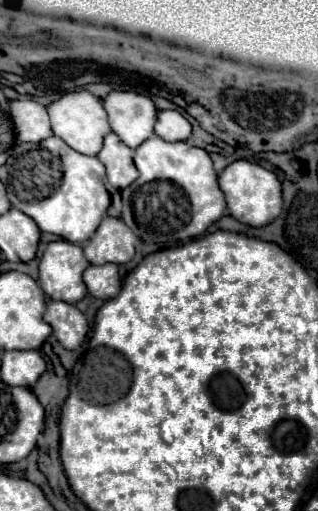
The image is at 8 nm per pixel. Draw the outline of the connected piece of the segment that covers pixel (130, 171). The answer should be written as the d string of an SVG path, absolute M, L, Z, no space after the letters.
M115 133L105 137L103 149L97 159L107 169L107 181L115 189L125 189L137 179L137 169L133 165L133 149L129 149Z

